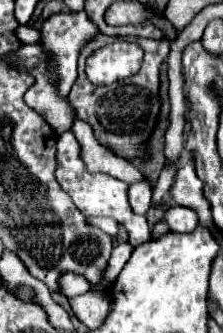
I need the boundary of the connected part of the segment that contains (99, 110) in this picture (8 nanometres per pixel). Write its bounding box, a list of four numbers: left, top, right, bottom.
[68,34,170,160]

